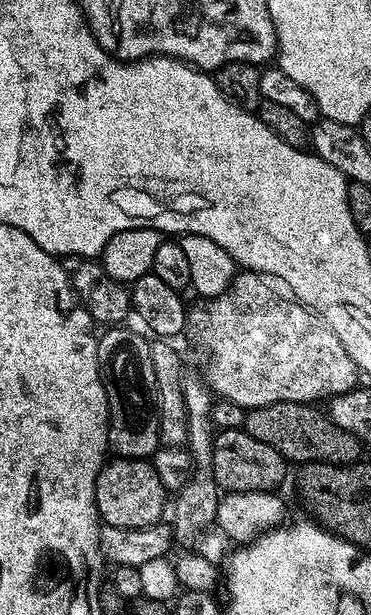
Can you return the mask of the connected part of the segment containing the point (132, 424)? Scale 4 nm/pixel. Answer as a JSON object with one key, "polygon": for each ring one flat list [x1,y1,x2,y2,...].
{"polygon":[[109,327,97,338,101,381,109,400,109,447,117,457,149,459,162,444,157,410,157,380,151,367,151,344,133,329]]}

